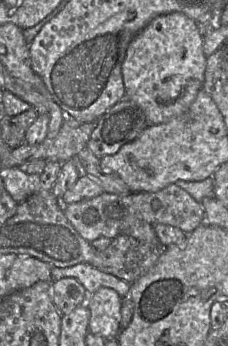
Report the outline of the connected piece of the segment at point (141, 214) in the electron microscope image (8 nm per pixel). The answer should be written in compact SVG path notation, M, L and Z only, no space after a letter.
M173 183L153 193L131 193L117 195L104 192L101 195L64 206L64 213L79 235L88 242L99 237L114 239L122 234L123 225L144 220L151 225L167 224L180 228L185 233L193 232L205 223L205 211L189 193Z

